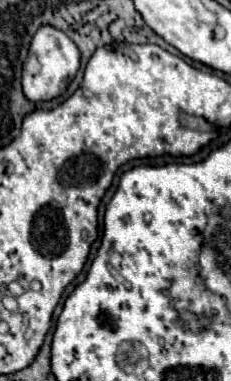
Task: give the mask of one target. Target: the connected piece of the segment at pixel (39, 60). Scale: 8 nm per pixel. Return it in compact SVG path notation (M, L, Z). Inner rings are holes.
M41 26L31 40L29 62L25 62L23 66L23 92L27 100L47 102L61 96L69 86L69 82L75 78L79 66L81 66L81 56L75 42L57 28Z

